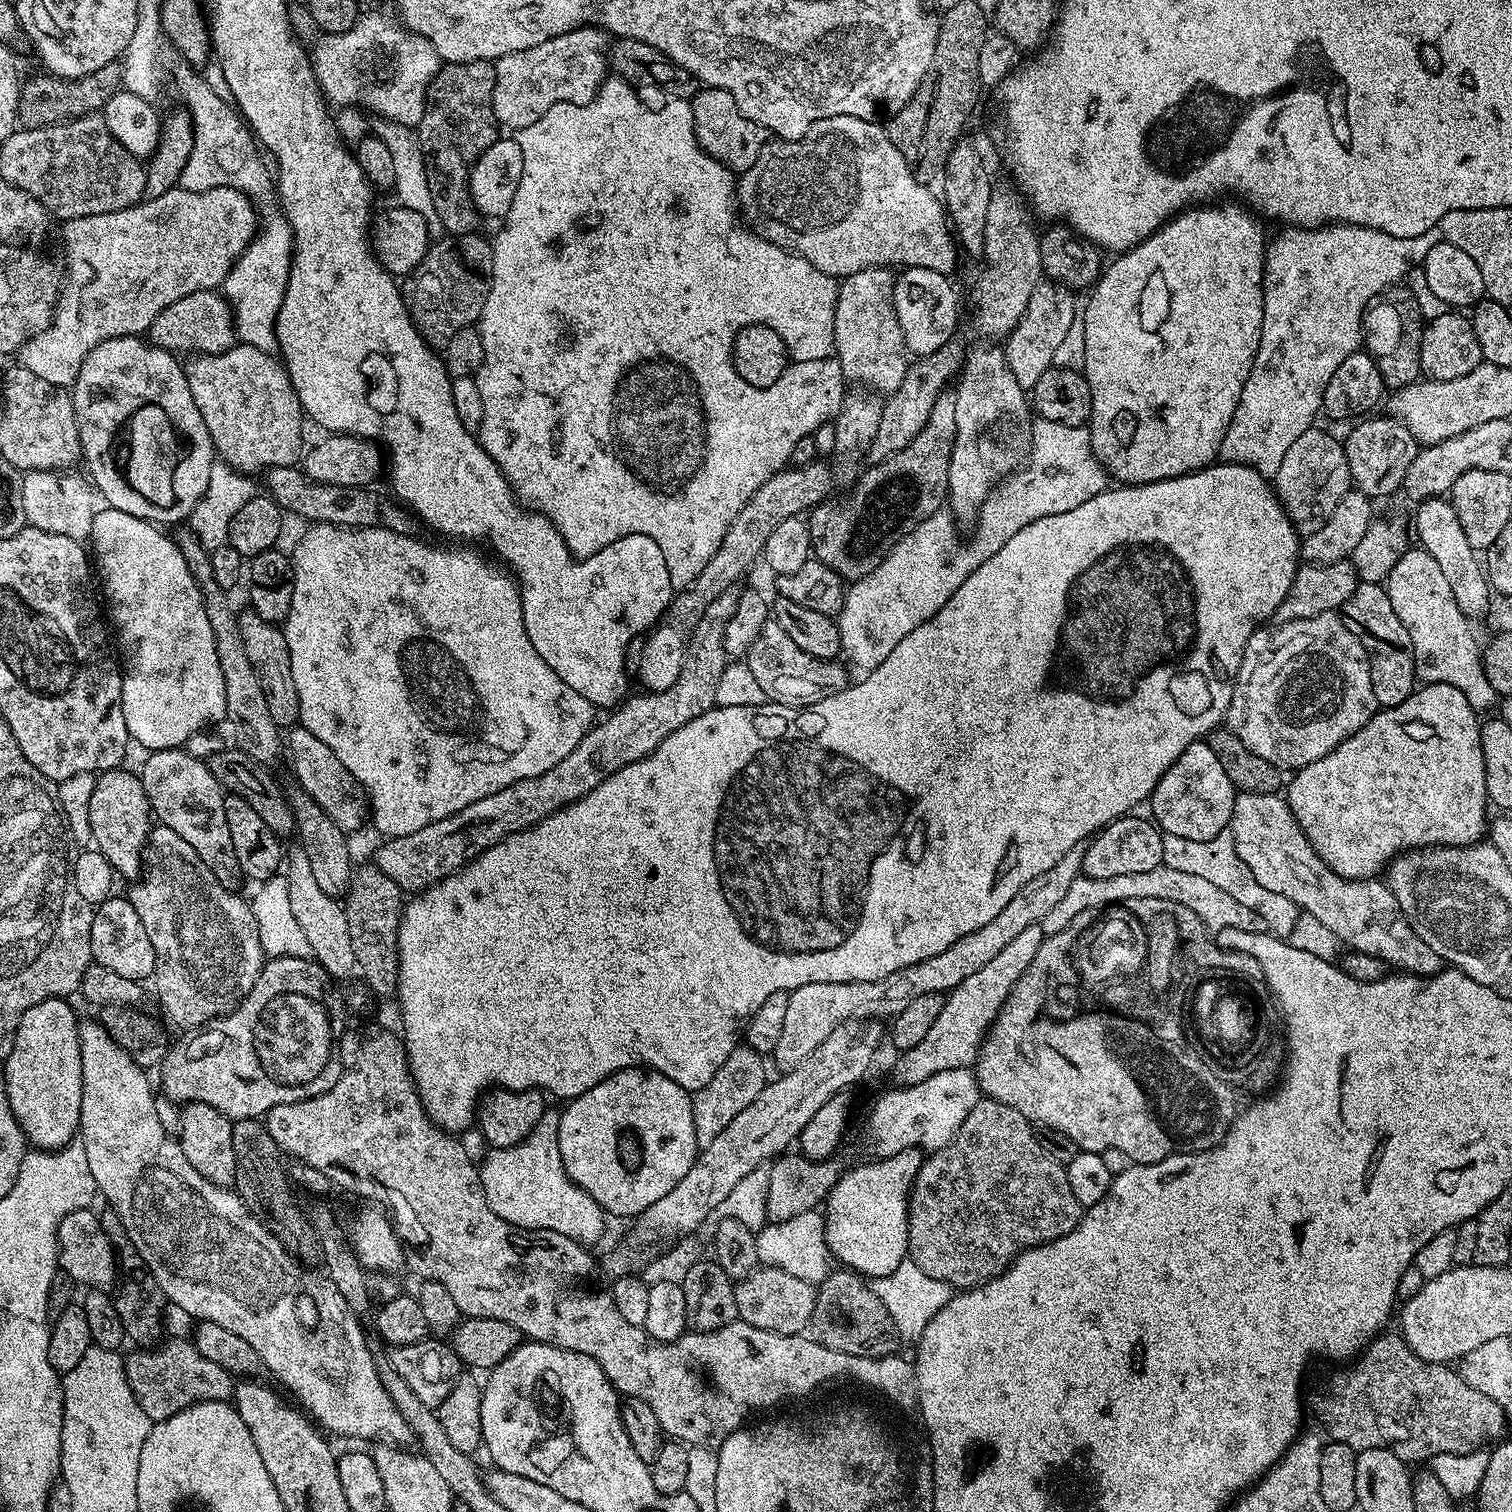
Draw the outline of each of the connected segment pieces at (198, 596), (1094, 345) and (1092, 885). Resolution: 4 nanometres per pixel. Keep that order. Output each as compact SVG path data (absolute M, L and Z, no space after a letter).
M104 506L96 513L90 537L90 552L94 557L94 568L98 573L99 583L100 580L104 583L102 596L106 601L108 618L115 635L116 632L118 634L118 642L116 641L116 644L124 678L122 682L122 714L126 718L129 737L135 743L137 740L144 747L144 750L154 752L184 746L187 740L196 732L205 731L209 726L216 726L214 724L218 723L219 720L221 723L226 717L226 694L224 693L222 666L218 666L218 650L214 646L214 630L210 630L210 618L206 618L204 596L200 593L199 586L196 585L196 579L190 574L190 566L186 566L186 558L182 558L175 539L171 535L167 536L164 532L167 531L161 530L150 520L134 518L134 514L126 514L117 508Z
M1243 203L1224 204L1221 208L1192 206L1172 217L1152 236L1148 236L1136 248L1129 248L1115 257L1112 265L1101 271L1100 279L1091 289L1088 305L1083 305L1082 318L1086 322L1086 358L1083 373L1092 391L1092 449L1101 466L1113 481L1121 485L1149 484L1184 476L1207 468L1219 457L1220 443L1226 438L1226 429L1238 410L1238 398L1242 398L1242 386L1250 378L1254 358L1258 354L1262 318L1264 317L1264 254L1266 236L1260 229L1261 221Z
M1159 867L1154 870L1145 870L1143 874L1118 874L1118 878L1090 878L1080 875L1070 890L1046 914L1042 925L1049 931L1055 931L1068 925L1076 916L1082 916L1086 910L1095 908L1107 909L1109 906L1120 906L1125 902L1131 902L1138 898L1162 898L1166 902L1178 902L1178 906L1186 906L1186 910L1194 910L1198 918L1213 933L1219 934L1225 928L1230 930L1246 930L1247 932L1267 932L1268 927L1259 914L1249 910L1243 902L1238 902L1231 894L1218 890L1206 878L1197 878L1195 874L1185 874L1183 870Z

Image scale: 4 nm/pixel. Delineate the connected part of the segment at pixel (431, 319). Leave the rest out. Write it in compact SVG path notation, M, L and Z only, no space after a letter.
M477 234L467 236L445 235L429 247L426 258L403 281L402 291L408 307L408 316L416 324L416 329L424 335L424 341L433 348L442 350L458 330L473 327L482 314L482 306L492 287L492 246L491 243Z

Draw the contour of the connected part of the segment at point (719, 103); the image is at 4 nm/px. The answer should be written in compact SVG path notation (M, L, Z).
M701 87L690 101L694 114L694 130L704 152L722 162L733 173L745 172L758 158L758 154L770 139L770 133L758 122L746 118L738 110L734 94L721 88Z

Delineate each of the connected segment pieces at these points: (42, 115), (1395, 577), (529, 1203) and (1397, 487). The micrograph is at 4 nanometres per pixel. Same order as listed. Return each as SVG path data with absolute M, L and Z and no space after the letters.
M120 60L102 66L102 70L94 70L94 74L86 74L80 80L64 80L60 76L43 74L32 76L20 86L20 101L17 106L19 123L24 128L49 128L55 124L65 124L68 120L76 120L79 116L90 116L99 113L122 88L122 63Z
M1409 547L1394 564L1394 570L1390 570L1386 587L1394 614L1398 614L1402 626L1406 626L1406 634L1410 634L1417 681L1454 686L1454 690L1466 694L1466 702L1470 702L1477 714L1488 714L1484 712L1491 710L1492 703L1494 708L1498 697L1486 676L1482 644L1476 641L1468 625L1470 617L1462 614L1454 599L1454 590L1450 590L1450 582L1446 582L1438 562L1430 558L1425 548Z
M545 1110L534 1130L524 1139L523 1144L515 1144L509 1148L498 1148L489 1151L479 1165L482 1190L486 1190L486 1202L490 1202L490 1210L498 1214L514 1228L532 1228L566 1234L566 1238L574 1238L574 1242L585 1246L593 1246L604 1236L604 1219L606 1213L603 1208L586 1194L568 1177L568 1172L562 1166L562 1154L558 1150L558 1126L560 1112Z
M1387 414L1361 419L1353 423L1348 437L1343 437L1342 443L1348 469L1352 475L1352 484L1355 491L1366 494L1370 498L1388 496L1391 492L1400 492L1404 486L1406 470L1410 470L1410 462L1414 462L1418 445L1414 434L1406 430L1400 420L1393 420Z

